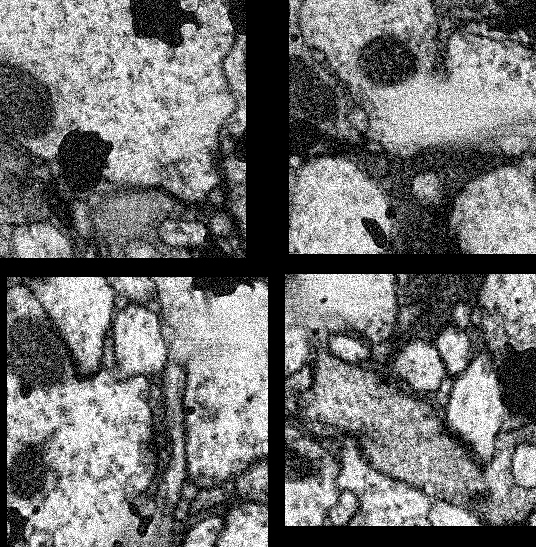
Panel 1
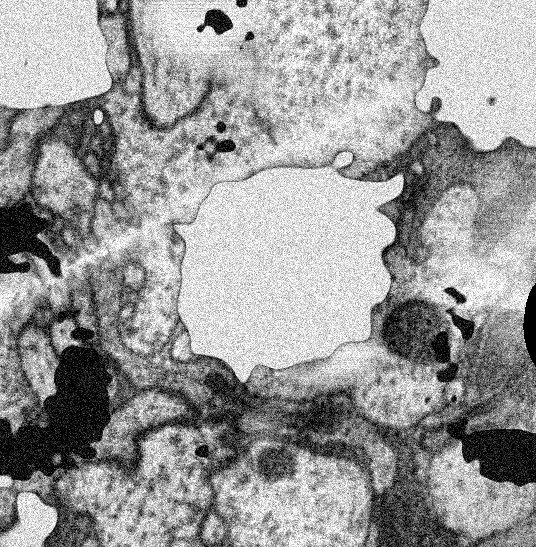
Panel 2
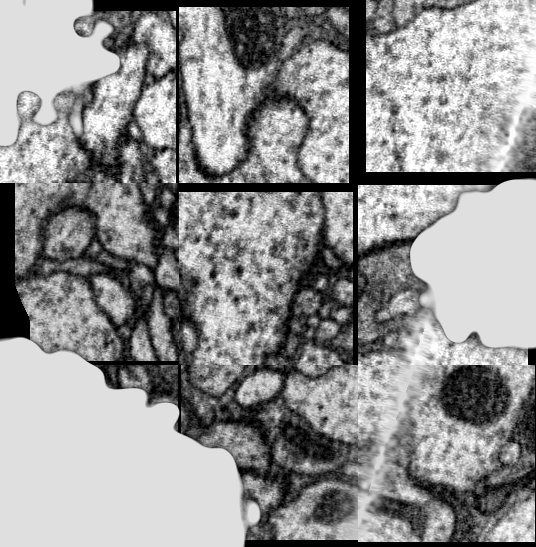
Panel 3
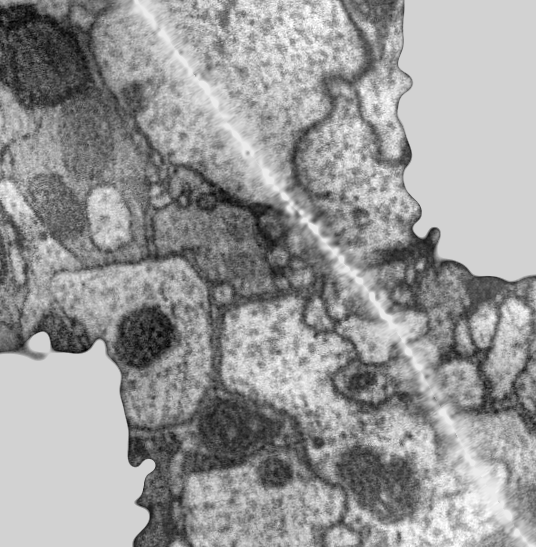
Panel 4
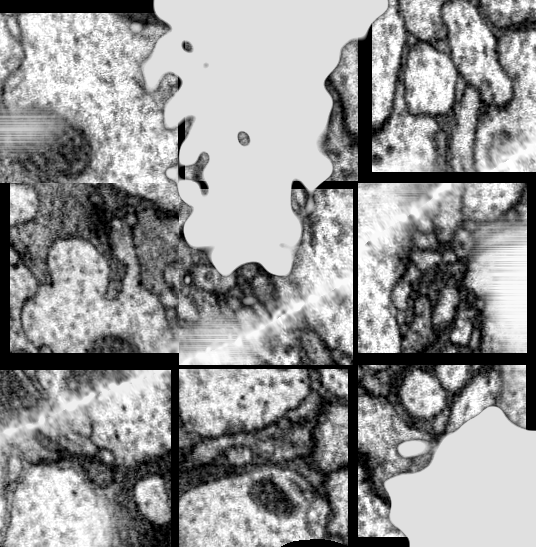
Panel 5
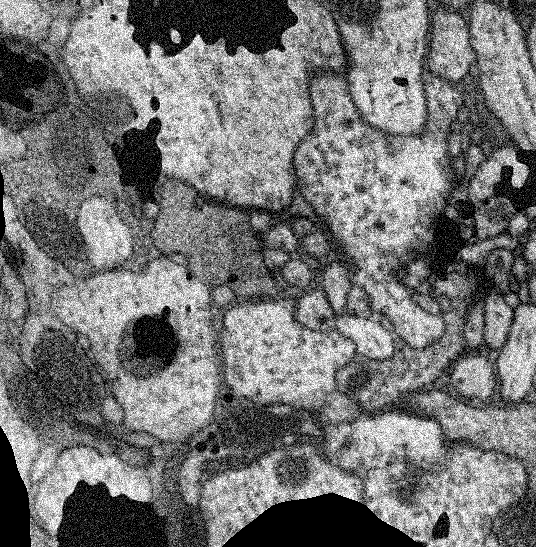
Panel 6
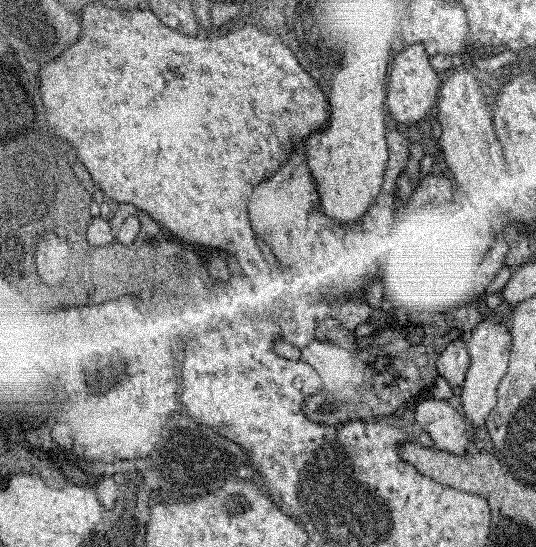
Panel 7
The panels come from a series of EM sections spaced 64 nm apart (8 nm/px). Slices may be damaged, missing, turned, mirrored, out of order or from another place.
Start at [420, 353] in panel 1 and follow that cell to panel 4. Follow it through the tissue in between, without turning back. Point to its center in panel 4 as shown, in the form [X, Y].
[457, 377]

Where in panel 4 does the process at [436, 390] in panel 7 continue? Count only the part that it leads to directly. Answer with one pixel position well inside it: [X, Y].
[466, 347]

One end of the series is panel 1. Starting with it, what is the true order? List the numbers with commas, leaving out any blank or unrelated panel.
1, 5, 3, 2, 6, 4, 7

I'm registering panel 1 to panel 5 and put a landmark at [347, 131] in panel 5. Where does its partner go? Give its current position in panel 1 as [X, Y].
[68, 383]

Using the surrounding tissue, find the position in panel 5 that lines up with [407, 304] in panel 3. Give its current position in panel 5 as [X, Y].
[178, 278]

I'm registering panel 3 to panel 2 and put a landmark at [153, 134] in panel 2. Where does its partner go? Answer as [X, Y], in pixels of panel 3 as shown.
[203, 196]

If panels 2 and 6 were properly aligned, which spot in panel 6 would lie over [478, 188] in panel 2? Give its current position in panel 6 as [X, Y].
[76, 209]

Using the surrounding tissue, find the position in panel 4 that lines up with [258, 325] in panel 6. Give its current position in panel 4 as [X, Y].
[255, 325]

